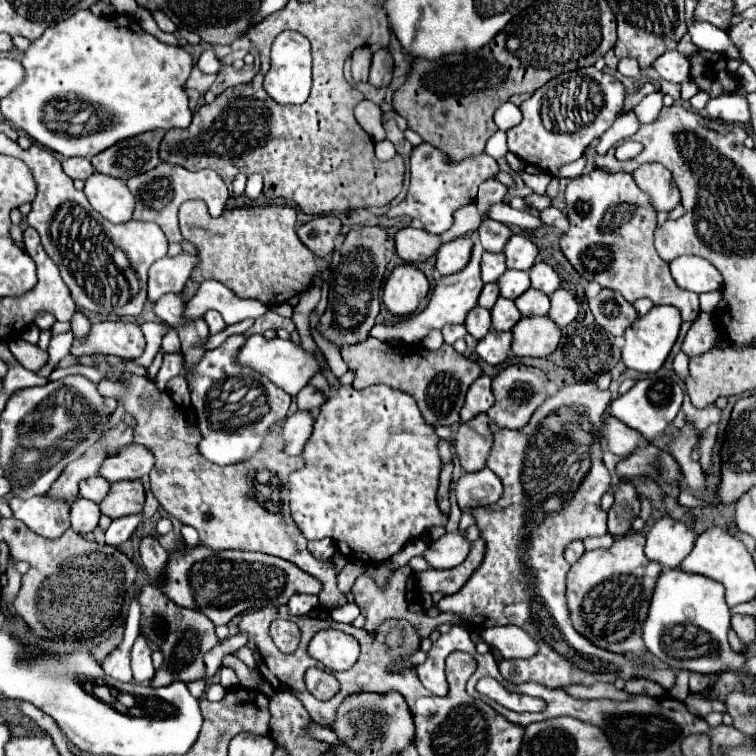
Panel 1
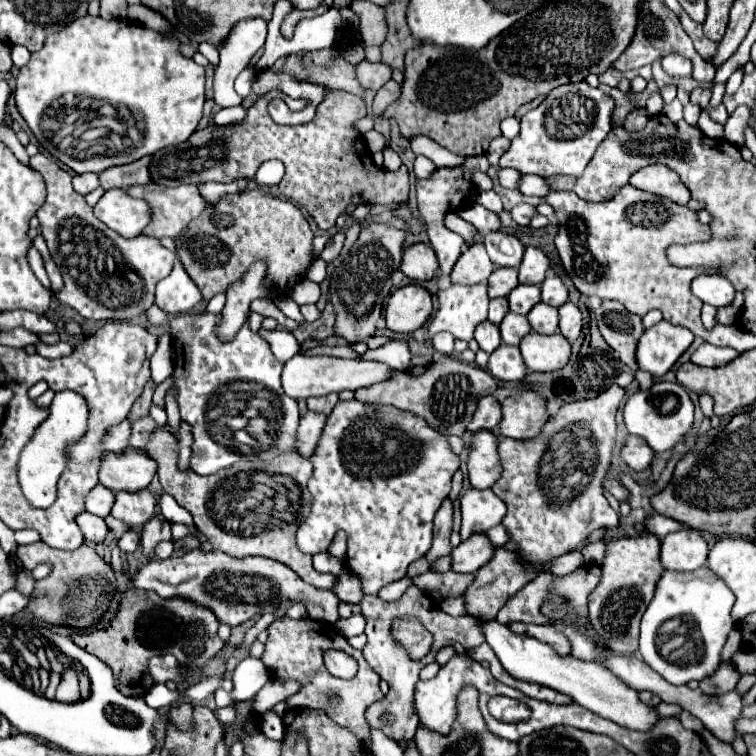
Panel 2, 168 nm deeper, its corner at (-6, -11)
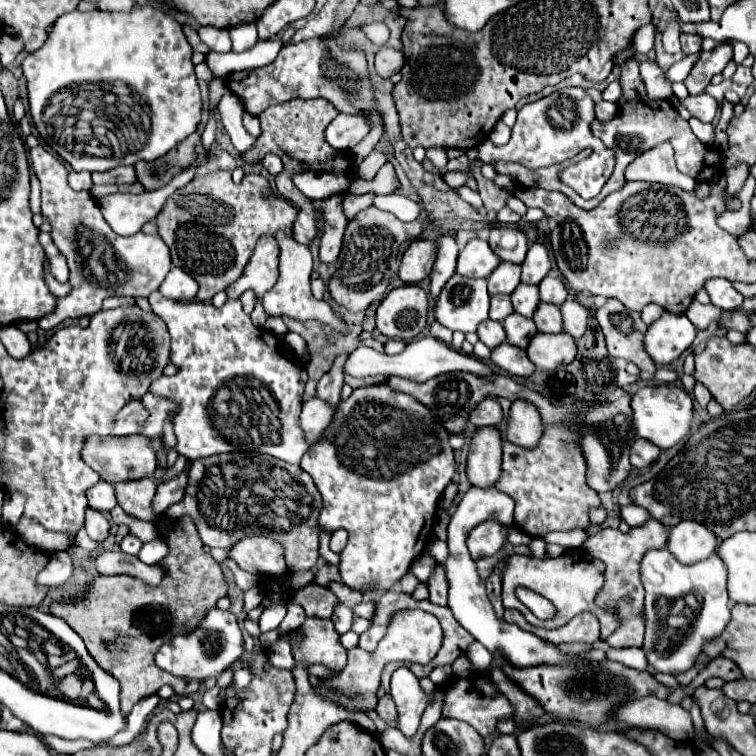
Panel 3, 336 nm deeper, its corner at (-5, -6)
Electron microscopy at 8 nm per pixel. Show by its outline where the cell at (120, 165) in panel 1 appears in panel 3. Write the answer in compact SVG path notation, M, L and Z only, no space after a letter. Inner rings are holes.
M119 166L109 172L93 172L93 184L133 184L137 180L133 166Z

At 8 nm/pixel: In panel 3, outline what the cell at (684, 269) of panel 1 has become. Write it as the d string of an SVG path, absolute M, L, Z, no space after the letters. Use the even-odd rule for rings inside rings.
M711 278L705 284L705 288L707 288L709 296L711 296L711 304L715 304L717 308L721 308L725 312L735 312L743 304L743 296L733 288L733 284L729 280Z

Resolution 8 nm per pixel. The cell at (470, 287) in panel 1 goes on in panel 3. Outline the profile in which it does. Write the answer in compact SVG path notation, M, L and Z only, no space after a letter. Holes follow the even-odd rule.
M459 274L441 290L435 306L435 320L449 330L463 334L477 332L477 326L489 318L489 292L485 280L473 280Z

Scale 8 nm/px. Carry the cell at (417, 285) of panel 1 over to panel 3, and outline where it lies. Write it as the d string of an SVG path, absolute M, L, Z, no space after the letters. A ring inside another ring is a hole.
M415 284L395 288L381 300L375 320L383 336L411 342L427 326L427 294Z

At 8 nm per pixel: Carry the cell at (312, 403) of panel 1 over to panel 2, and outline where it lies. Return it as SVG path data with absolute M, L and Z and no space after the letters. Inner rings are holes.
M330 393L330 395L324 395L324 397L312 397L312 399L308 399L308 409L316 411L316 413L330 415L336 403L338 403L338 393Z

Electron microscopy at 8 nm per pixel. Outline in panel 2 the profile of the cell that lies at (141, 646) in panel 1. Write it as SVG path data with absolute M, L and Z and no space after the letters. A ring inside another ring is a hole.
M170 655L152 657L148 661L148 671L150 671L154 683L166 683L168 679L176 679L176 675L178 675L178 663Z

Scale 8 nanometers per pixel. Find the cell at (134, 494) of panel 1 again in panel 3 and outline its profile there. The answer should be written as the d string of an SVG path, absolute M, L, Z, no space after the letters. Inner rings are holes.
M151 478L119 482L119 484L115 484L117 502L129 516L135 516L135 518L147 520L147 522L155 522L157 518L155 518L155 512L151 510L155 486L157 484Z

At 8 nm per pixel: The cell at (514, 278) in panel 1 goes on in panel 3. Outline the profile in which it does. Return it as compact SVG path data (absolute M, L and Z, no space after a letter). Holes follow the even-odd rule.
M519 284L517 290L511 294L511 302L515 312L519 312L521 316L531 318L539 306L539 288L531 286L531 284Z

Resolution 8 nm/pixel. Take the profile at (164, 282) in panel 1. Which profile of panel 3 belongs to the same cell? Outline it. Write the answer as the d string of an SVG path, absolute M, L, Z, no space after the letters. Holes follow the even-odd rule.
M173 268L173 270L167 274L165 282L161 284L159 292L161 292L163 296L175 298L175 300L193 300L195 294L197 294L197 282L195 282L189 274L185 274L183 270Z

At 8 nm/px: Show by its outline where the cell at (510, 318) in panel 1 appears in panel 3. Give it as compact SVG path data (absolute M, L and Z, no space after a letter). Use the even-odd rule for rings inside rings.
M513 312L511 316L507 316L503 320L503 328L507 332L507 342L513 346L519 346L519 348L527 348L529 340L537 334L535 322L517 312Z

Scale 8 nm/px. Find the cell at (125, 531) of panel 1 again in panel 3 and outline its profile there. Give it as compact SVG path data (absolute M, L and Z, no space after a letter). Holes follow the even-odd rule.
M127 534L123 540L121 540L121 550L125 552L125 554L131 554L131 556L137 556L139 554L139 550L141 550L141 540L139 538L135 538L133 534Z

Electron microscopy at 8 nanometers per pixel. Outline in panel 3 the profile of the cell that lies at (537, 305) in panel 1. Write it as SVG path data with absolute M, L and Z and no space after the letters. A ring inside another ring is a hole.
M541 302L535 316L533 316L537 330L539 332L551 332L557 334L563 330L563 320L561 320L561 310L555 304L545 304Z

